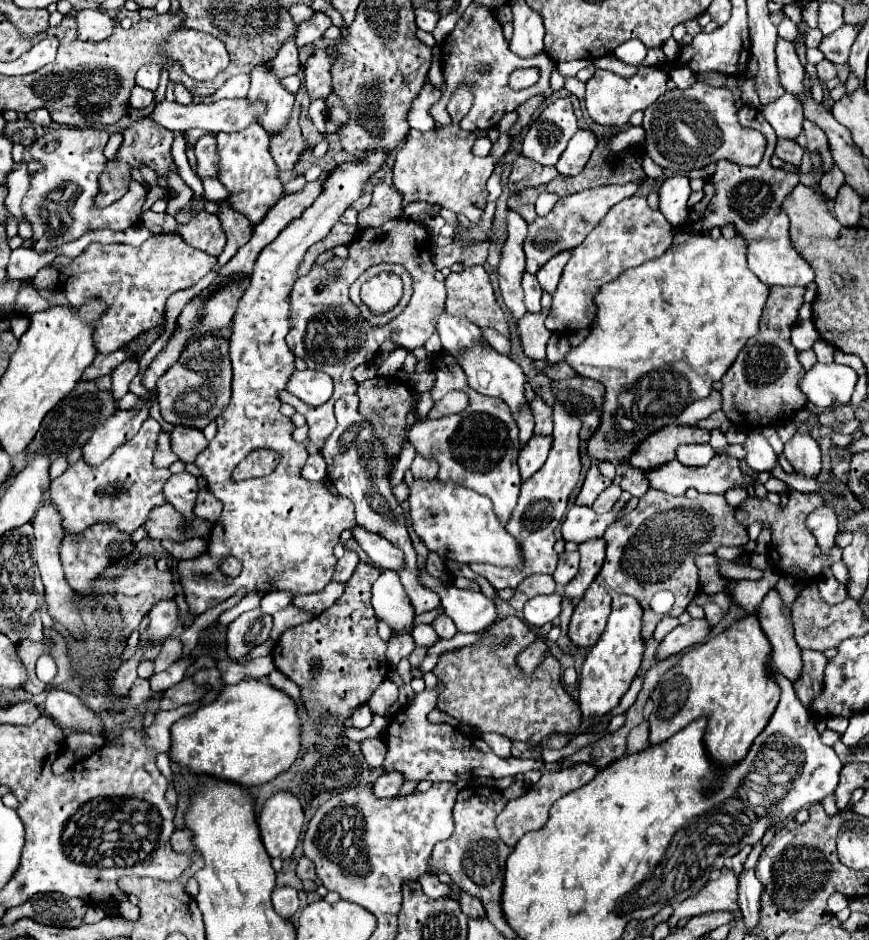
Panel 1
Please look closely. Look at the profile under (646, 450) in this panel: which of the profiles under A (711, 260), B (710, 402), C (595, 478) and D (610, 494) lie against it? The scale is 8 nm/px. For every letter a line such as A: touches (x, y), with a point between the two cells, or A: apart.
A: touches (647, 439)
B: touches (684, 425)
C: apart
D: apart

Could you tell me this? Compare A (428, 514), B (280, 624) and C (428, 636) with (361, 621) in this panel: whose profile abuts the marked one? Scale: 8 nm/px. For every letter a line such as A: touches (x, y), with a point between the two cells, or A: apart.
A: apart
B: touches (296, 626)
C: apart

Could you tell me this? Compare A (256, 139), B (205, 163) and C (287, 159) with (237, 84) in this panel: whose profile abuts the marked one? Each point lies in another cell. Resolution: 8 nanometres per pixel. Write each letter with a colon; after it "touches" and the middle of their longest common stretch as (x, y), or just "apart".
A: apart
B: apart
C: apart

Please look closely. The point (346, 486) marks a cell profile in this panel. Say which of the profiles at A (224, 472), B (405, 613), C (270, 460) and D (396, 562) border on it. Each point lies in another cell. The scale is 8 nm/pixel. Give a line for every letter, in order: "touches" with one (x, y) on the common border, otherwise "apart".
A: touches (353, 505)
B: touches (406, 593)
C: apart
D: touches (388, 541)

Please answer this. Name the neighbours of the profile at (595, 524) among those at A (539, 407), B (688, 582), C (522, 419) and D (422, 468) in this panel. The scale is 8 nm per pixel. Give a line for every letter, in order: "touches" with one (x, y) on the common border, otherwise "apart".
A: apart
B: touches (606, 528)
C: apart
D: apart

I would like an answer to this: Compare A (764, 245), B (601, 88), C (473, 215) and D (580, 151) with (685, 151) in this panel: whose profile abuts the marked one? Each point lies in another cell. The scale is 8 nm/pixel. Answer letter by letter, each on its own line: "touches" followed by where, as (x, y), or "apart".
A: touches (755, 130)
B: touches (655, 100)
C: apart
D: apart

